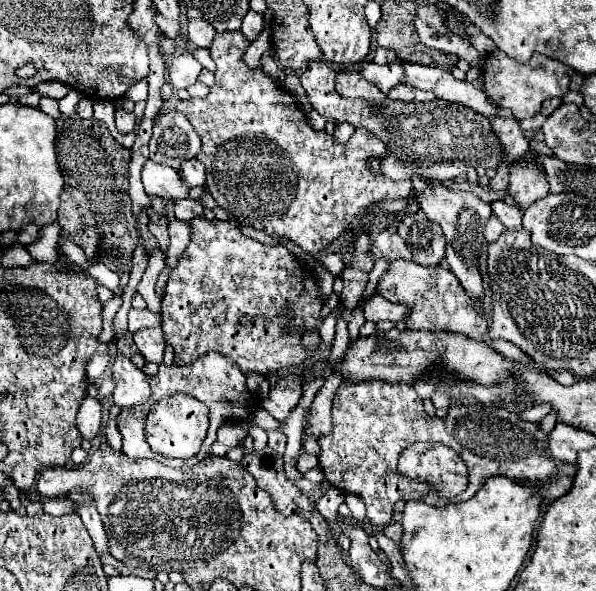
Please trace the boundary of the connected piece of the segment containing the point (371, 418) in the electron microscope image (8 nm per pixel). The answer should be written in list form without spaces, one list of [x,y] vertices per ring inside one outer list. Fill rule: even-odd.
[[[343,380],[333,398],[332,409],[333,432],[327,438],[319,438],[319,446],[321,446],[321,452],[317,454],[319,466],[325,474],[325,480],[331,486],[363,498],[367,506],[367,518],[371,524],[377,524],[377,526],[385,526],[391,520],[393,506],[401,498],[425,500],[427,504],[439,504],[439,506],[447,504],[447,500],[443,500],[429,482],[411,482],[411,478],[403,478],[399,474],[397,470],[399,454],[403,452],[403,448],[411,446],[413,442],[439,442],[439,444],[451,446],[463,458],[463,462],[469,468],[469,484],[467,484],[467,490],[459,496],[459,500],[469,500],[489,476],[507,476],[527,486],[535,486],[535,484],[543,486],[541,494],[545,500],[555,500],[567,494],[573,486],[575,464],[563,464],[559,460],[553,460],[547,454],[547,434],[541,432],[537,424],[519,420],[517,410],[509,406],[483,406],[479,402],[469,406],[461,404],[461,406],[451,406],[449,414],[444,418],[429,418],[423,410],[423,402],[408,384],[389,384],[381,380],[349,384]]]

